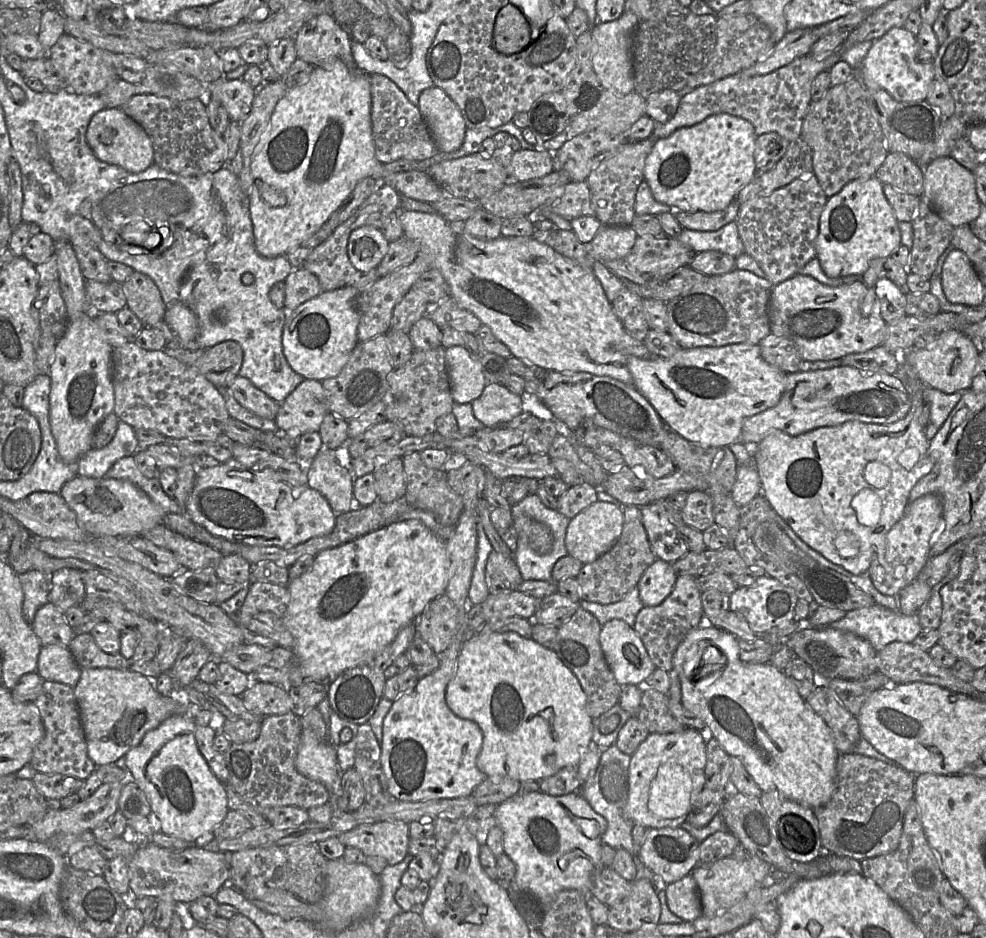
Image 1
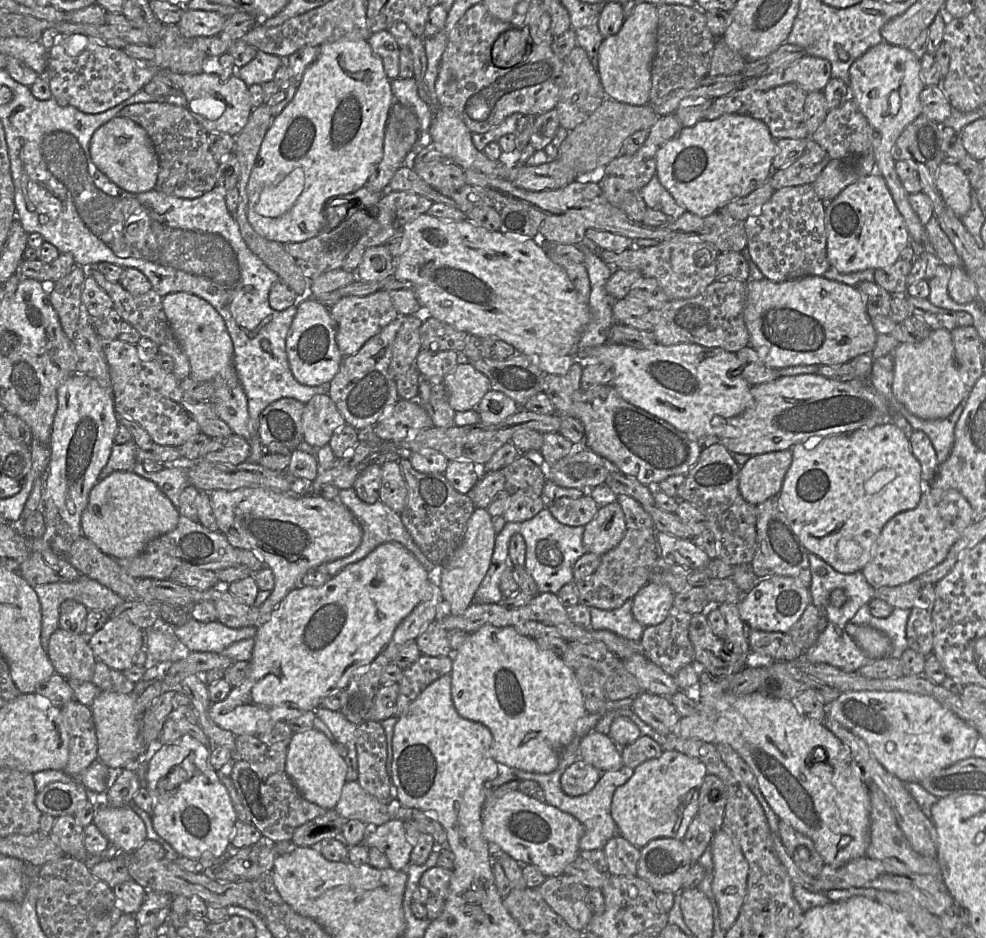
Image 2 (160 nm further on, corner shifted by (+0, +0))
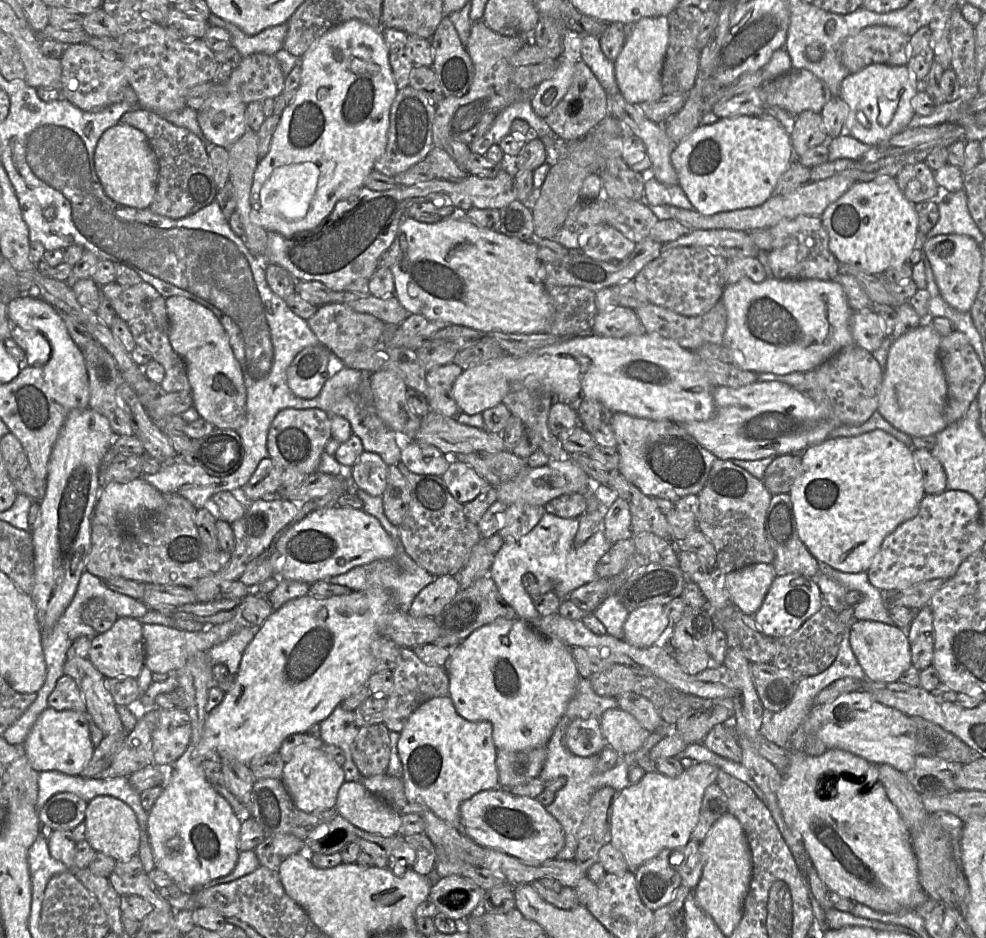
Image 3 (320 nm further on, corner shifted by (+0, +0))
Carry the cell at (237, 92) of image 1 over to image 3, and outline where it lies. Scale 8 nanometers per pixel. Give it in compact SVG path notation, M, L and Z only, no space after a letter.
M235 94L227 97L209 95L197 111L197 120L204 138L210 146L220 146L229 149L247 131L246 104Z

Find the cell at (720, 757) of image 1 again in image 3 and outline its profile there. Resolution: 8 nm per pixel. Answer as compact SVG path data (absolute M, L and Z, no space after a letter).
M717 783L709 785L704 792L699 820L692 832L691 839L702 843L714 823L728 812L727 798Z

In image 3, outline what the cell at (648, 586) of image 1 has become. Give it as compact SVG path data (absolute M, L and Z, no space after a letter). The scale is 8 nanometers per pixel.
M663 605L643 606L629 613L624 623L624 641L639 648L650 647L669 626Z

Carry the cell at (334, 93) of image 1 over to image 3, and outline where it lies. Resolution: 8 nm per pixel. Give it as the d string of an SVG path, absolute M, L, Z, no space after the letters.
M351 19L341 23L323 34L300 58L300 85L293 100L285 107L280 121L273 133L270 148L265 157L259 160L254 172L250 190L250 219L267 232L291 236L298 232L311 230L325 220L333 211L336 203L347 199L362 188L365 180L374 170L374 164L385 152L388 138L390 109L398 91L389 62L388 47L381 28L373 28L359 20Z

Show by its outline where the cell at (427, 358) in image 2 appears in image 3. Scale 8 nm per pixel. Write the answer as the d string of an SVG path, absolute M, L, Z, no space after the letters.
M454 362L436 367L426 373L427 402L430 410L443 416L456 418L460 413L453 394L452 386L463 370Z

